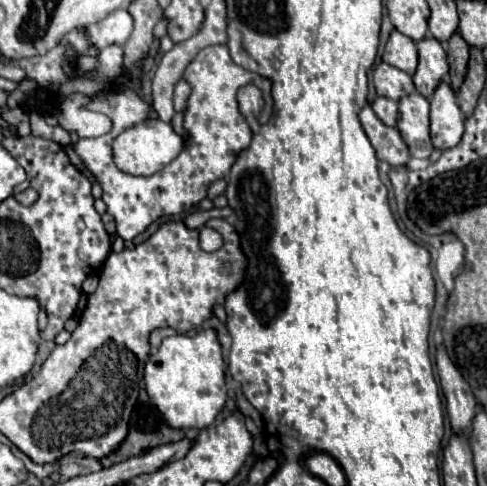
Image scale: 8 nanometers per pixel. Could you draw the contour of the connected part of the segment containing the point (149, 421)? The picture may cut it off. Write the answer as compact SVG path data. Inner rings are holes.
M139 397L139 403L131 415L129 421L129 435L127 439L119 445L119 449L101 459L105 467L113 467L113 463L121 463L133 455L141 455L153 447L173 443L185 437L183 429L169 427L165 419L161 419L161 413L143 397Z

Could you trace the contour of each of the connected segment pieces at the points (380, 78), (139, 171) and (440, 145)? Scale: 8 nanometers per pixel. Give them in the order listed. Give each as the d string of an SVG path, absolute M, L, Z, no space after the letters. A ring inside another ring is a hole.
M387 63L377 65L377 69L373 71L373 85L375 85L379 97L387 97L393 101L399 101L405 95L415 93L413 79L405 71L391 67Z
M147 119L127 131L123 131L113 141L113 159L117 167L131 175L153 175L159 169L163 169L167 163L171 163L179 153L183 151L183 139L179 133L175 133L171 123L165 123L161 119Z
M441 83L431 97L431 139L435 149L449 149L461 141L465 115L447 83Z

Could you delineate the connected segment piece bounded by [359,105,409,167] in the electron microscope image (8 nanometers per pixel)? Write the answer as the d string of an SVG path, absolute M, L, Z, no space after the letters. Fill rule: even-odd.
M365 105L359 113L361 125L377 153L379 161L385 161L393 167L403 167L409 159L409 149L403 143L399 131L395 127L387 127L379 121L379 117L373 113L371 105Z

